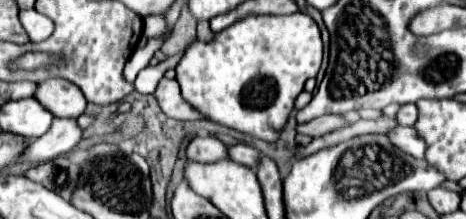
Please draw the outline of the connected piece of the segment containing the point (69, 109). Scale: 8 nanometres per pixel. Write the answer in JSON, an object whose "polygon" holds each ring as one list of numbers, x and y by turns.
{"polygon":[[48,79,48,83,40,83,40,91,36,91,36,99,52,111,54,117,76,119,86,111,86,99,82,91,64,79]]}

